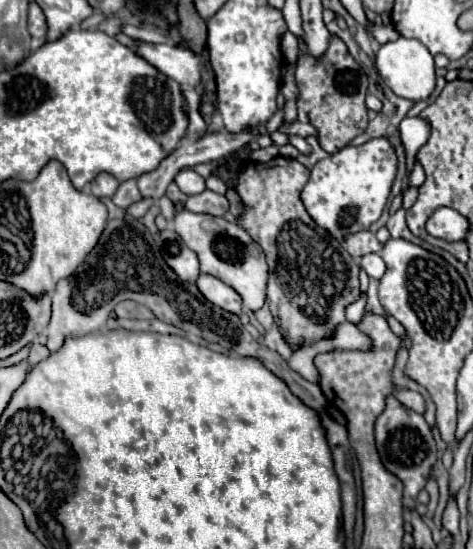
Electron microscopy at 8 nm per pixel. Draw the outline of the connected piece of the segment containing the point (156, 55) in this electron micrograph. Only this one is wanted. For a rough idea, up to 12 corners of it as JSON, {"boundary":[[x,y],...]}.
{"boundary":[[137,42],[157,70],[179,84],[203,82],[203,56],[189,48]]}

